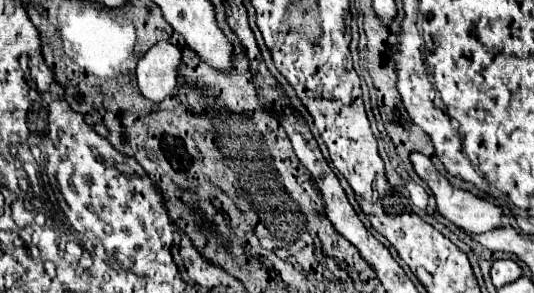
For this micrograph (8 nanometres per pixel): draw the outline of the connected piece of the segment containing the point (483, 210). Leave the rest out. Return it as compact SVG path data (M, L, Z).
M412 151L412 153L410 153L410 161L412 161L414 173L416 173L422 181L426 181L428 187L432 189L432 193L434 193L434 197L436 197L436 211L438 211L444 219L452 221L454 225L458 225L458 227L462 227L464 231L470 231L470 233L484 233L484 231L490 231L492 227L498 227L498 225L500 225L502 211L500 211L494 203L484 201L484 199L480 199L480 197L476 197L476 195L468 193L468 191L462 191L462 189L452 187L452 183L450 183L442 173L438 173L436 167L432 165L432 161L430 161L428 157L424 157L422 153Z

